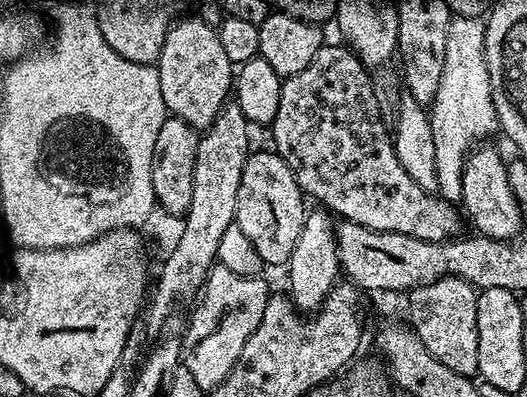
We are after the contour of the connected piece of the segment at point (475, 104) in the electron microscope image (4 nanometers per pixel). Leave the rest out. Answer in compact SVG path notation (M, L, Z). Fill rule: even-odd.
M453 17L446 36L442 80L438 83L436 99L430 107L434 160L438 163L438 194L453 204L459 203L462 196L464 161L477 144L491 139L488 137L498 130L490 72L486 68L484 24L484 18Z

